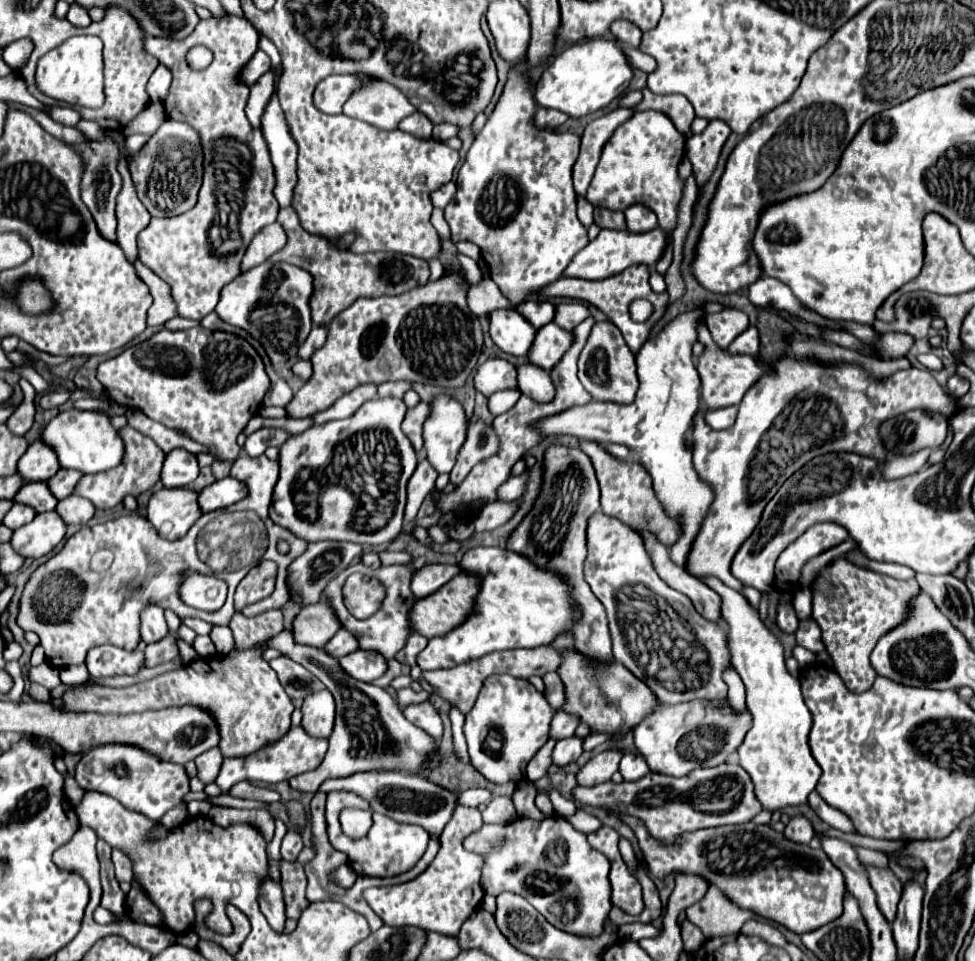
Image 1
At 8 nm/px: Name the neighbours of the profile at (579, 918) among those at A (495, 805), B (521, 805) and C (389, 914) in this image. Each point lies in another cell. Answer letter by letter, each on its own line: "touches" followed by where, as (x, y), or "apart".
A: touches (501, 823)
B: touches (531, 818)
C: touches (480, 880)

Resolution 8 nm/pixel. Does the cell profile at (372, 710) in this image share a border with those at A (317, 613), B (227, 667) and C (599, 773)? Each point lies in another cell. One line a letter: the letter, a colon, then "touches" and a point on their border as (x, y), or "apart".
A: touches (303, 644)
B: touches (267, 639)
C: apart

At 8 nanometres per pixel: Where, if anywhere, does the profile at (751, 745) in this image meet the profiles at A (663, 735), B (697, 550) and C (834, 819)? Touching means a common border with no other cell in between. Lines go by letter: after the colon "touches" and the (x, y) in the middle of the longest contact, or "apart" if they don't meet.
A: touches (747, 731)
B: touches (723, 583)
C: touches (809, 795)

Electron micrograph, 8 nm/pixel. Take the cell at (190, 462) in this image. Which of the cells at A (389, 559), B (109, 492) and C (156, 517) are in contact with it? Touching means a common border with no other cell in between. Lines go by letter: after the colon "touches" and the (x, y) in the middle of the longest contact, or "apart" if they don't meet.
A: apart
B: touches (161, 468)
C: touches (171, 487)

